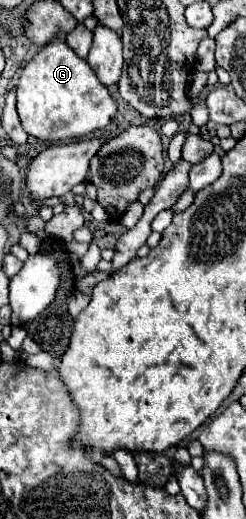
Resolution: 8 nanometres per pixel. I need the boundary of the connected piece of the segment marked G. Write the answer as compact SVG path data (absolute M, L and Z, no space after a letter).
M53 39L25 67L17 83L17 111L23 129L39 141L71 141L105 129L117 117L117 101L85 59L65 41Z

